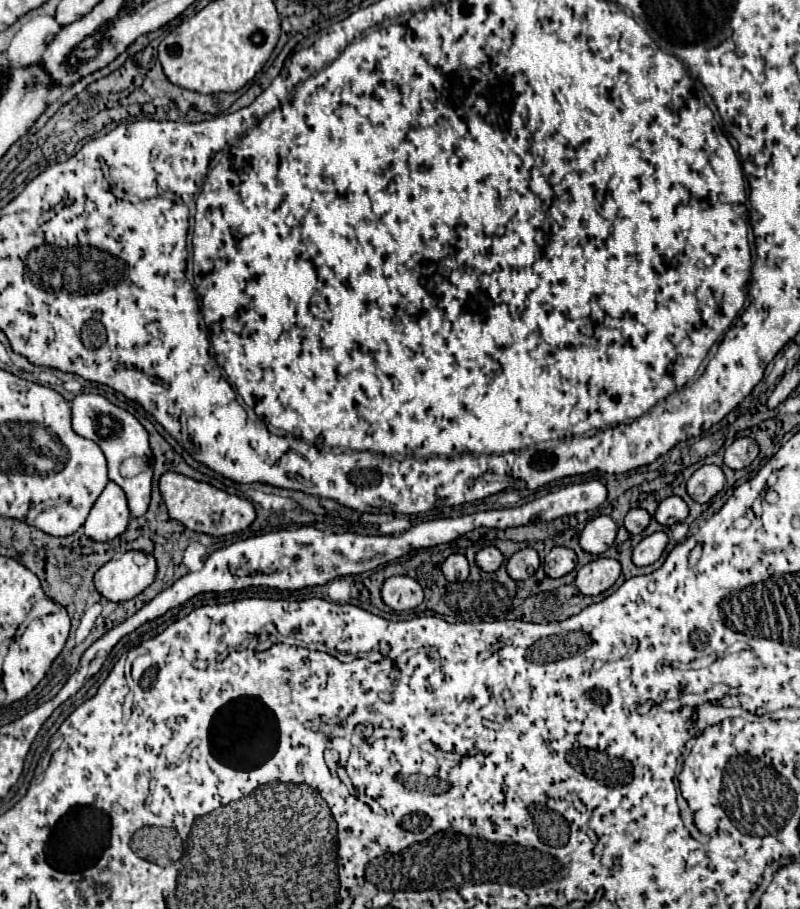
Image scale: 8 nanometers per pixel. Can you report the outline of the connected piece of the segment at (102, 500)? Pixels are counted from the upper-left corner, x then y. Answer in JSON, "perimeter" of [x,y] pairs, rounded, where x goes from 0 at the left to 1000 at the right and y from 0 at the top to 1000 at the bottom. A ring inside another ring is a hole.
{"perimeter":[[[135,530],[120,554],[115,557],[105,585],[118,596],[135,596],[148,592],[163,574],[163,563],[158,554],[158,546],[150,535]]]}

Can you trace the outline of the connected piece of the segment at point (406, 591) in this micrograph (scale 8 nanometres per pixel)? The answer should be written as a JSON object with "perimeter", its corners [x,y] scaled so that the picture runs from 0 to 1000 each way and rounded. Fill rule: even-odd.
{"perimeter":[[[490,634],[478,645],[478,660],[495,673],[515,671],[528,664],[528,645],[513,634]]]}

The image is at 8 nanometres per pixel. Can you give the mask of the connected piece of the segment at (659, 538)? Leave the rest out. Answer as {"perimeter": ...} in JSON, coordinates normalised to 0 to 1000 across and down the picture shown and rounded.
{"perimeter":[[[818,585],[818,587],[808,590],[793,603],[793,612],[790,612],[793,620],[795,623],[813,623],[813,620],[818,620],[828,612],[833,598],[835,598],[835,590],[830,585]]]}

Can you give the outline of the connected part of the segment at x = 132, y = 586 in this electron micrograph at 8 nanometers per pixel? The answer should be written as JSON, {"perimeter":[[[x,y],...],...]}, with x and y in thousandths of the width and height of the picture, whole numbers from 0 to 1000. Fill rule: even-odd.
{"perimeter":[[[158,607],[153,614],[138,616],[118,631],[118,642],[128,658],[138,662],[165,660],[193,640],[195,634],[193,612],[185,609],[183,620],[178,623],[168,620],[165,612],[168,607]]]}

